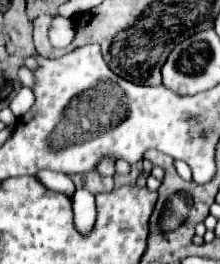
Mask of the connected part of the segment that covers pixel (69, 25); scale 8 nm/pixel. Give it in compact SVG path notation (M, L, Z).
M59 16L53 18L53 22L49 26L49 40L55 48L69 46L71 40L73 40L73 34L75 34L73 20L65 20L65 18L59 18Z

